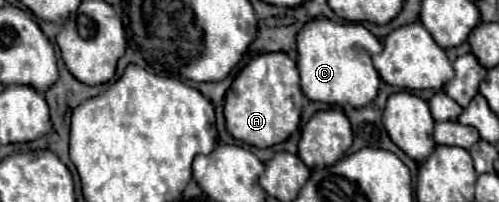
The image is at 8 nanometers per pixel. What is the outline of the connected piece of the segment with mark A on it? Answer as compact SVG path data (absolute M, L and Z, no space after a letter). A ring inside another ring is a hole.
M262 53L240 71L240 75L232 81L232 87L226 93L226 129L234 139L254 145L258 149L272 147L286 141L292 133L299 130L302 103L304 93L300 89L296 63L286 53Z

